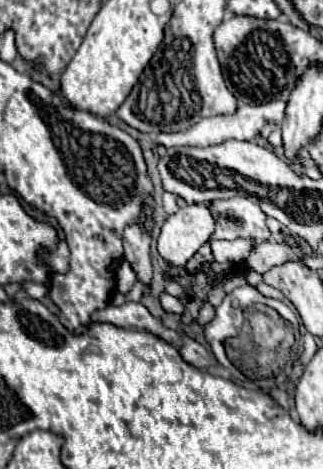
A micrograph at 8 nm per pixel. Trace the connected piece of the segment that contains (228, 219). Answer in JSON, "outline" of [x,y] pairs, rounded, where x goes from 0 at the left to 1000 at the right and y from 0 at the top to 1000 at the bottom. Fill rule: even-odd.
{"outline":[[[746,418],[721,426],[666,426],[653,443],[672,469],[672,486],[650,514],[771,507],[789,520],[808,520],[833,512],[839,495],[820,478],[820,456],[777,426],[759,426]]]}

